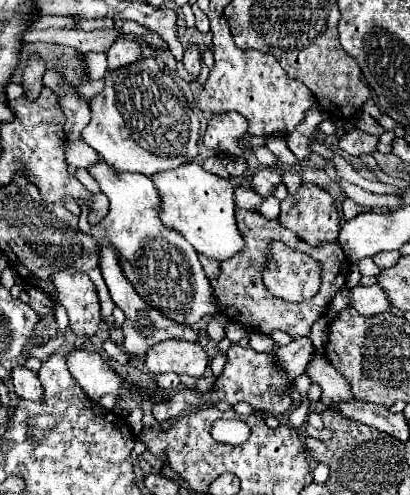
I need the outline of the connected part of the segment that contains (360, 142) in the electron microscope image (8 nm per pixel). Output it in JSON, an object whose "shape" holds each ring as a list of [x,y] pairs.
{"shape":[[[351,130],[347,134],[341,136],[339,140],[339,148],[351,156],[361,156],[361,154],[371,154],[375,152],[375,146],[377,146],[377,136],[371,136],[371,134],[365,134],[361,130]]]}

